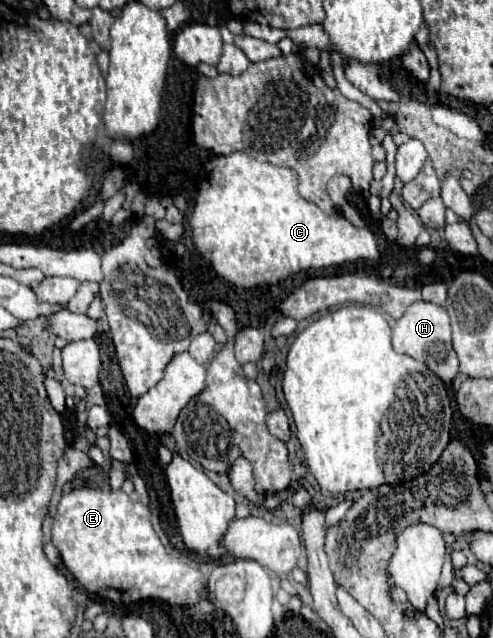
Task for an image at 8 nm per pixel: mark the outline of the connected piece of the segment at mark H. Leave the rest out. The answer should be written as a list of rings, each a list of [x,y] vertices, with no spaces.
[[[413,302],[407,312],[395,322],[393,328],[393,348],[399,354],[407,354],[423,364],[429,366],[433,374],[437,374],[445,384],[453,382],[455,376],[459,374],[459,362],[457,354],[451,346],[451,326],[449,326],[449,316],[443,306],[437,306],[433,302]]]

